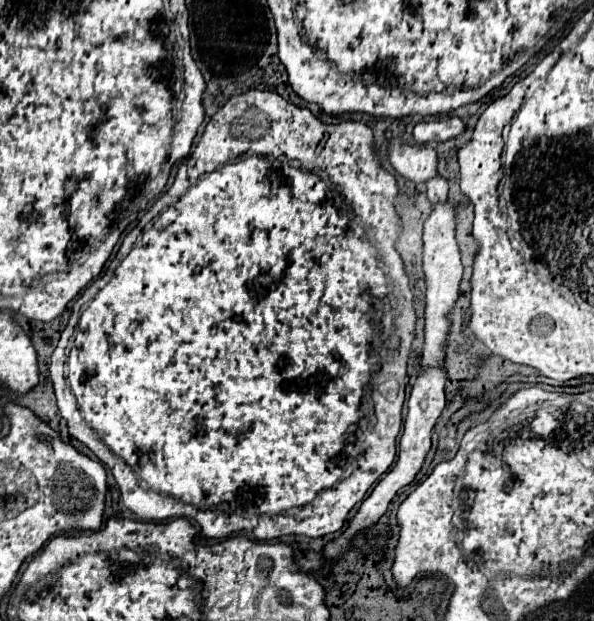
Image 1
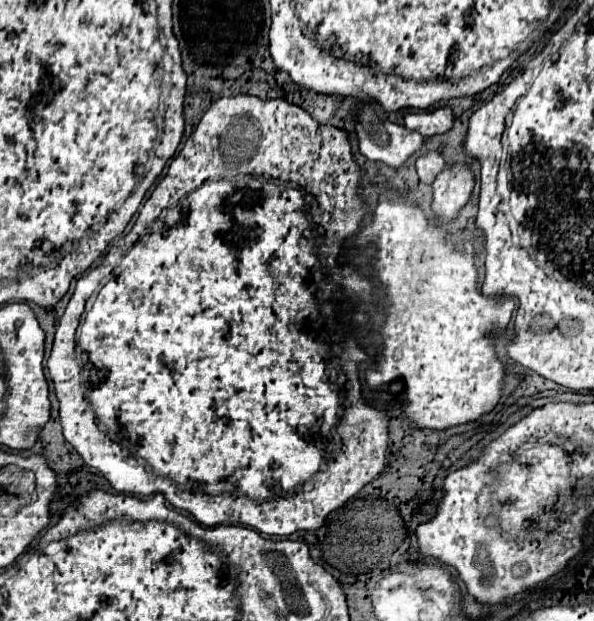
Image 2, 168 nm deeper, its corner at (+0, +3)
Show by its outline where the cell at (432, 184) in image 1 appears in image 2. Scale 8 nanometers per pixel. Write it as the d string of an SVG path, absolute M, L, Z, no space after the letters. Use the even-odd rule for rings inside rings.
M428 151L426 155L420 155L416 159L416 171L418 171L418 177L422 183L426 185L432 185L436 175L444 169L444 159L438 151Z

